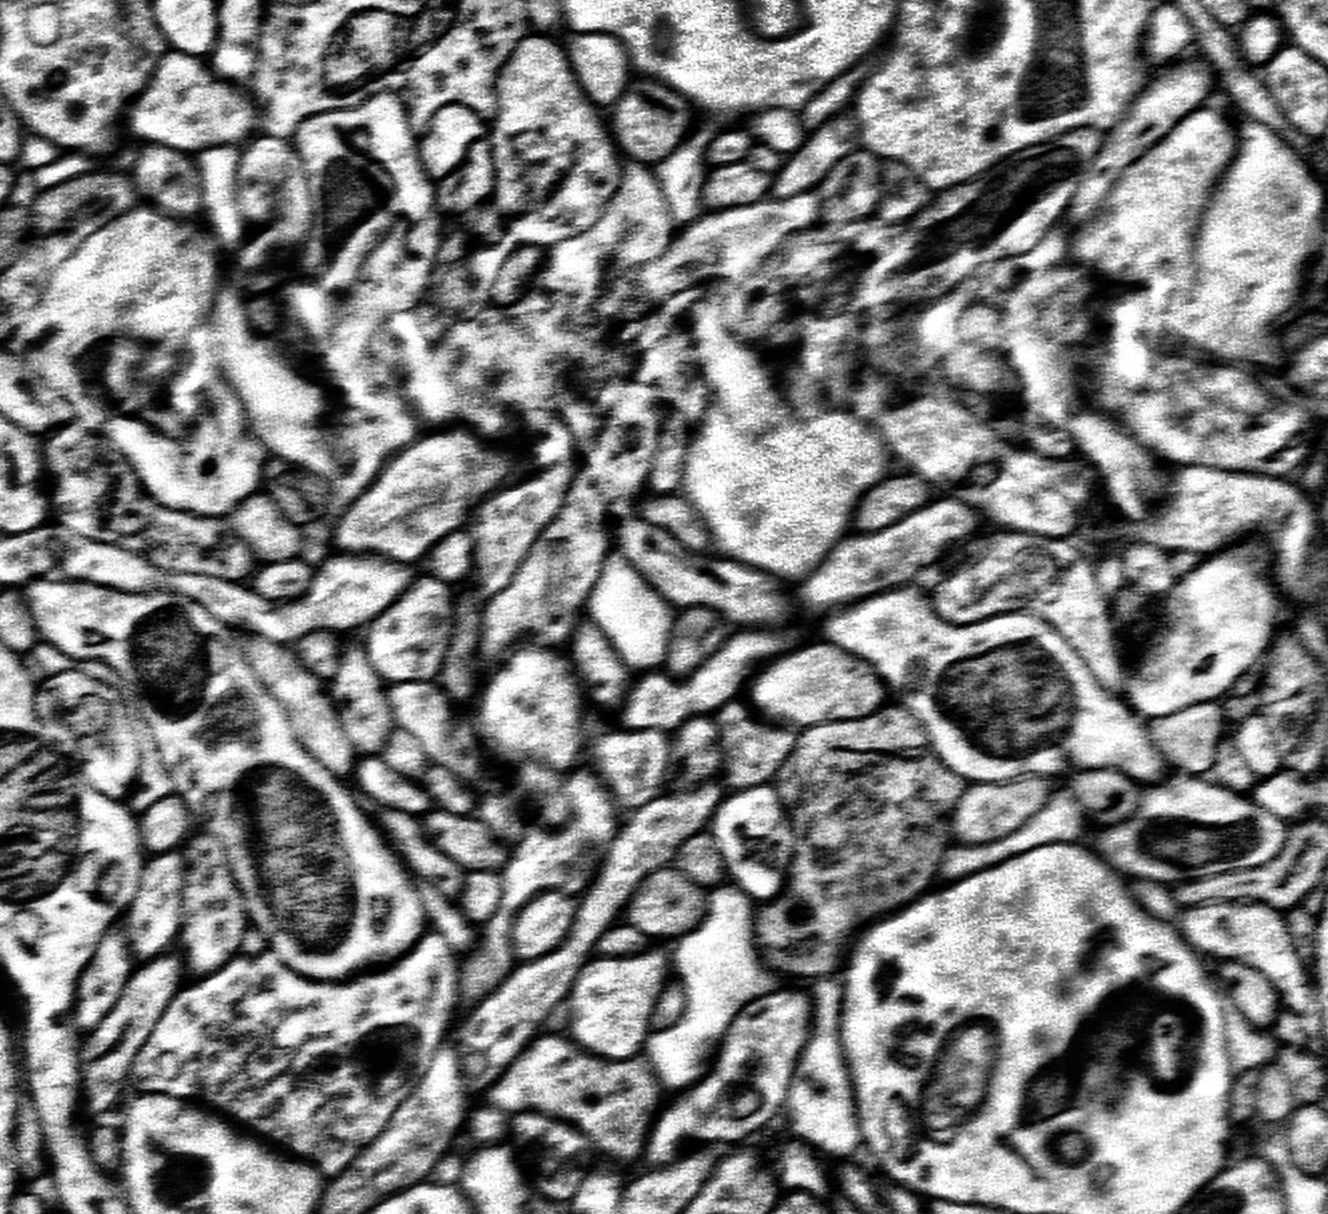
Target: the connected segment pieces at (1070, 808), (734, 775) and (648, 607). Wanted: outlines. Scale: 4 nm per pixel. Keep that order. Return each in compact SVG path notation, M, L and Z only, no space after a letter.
M1067 791L1064 792L1058 793L1057 796L1055 793L1041 812L1034 814L1034 818L1030 818L1020 829L1006 838L994 840L989 844L957 843L956 848L949 847L941 859L939 871L941 873L956 872L954 874L956 880L965 880L966 877L973 875L969 861L996 860L1004 864L1012 857L1033 852L1036 848L1045 848L1051 844L1071 844L1077 841L1080 831L1084 828L1086 813L1075 796Z
M729 702L719 709L718 723L722 729L722 748L726 753L728 784L732 790L758 788L775 781L780 775L780 767L796 748L798 736L795 731L785 730L780 726L763 728L752 721L751 714L742 705L735 702Z
M616 558L616 561L614 560L605 563L604 573L600 575L600 581L591 594L591 623L604 632L604 636L615 649L616 655L625 665L628 663L632 668L648 668L644 670L655 669L652 668L655 664L665 661L666 657L662 654L662 648L670 648L666 632L673 632L673 609L670 606L662 606L662 602L658 602L658 598L654 598L654 594L650 594L650 590L646 590L646 586L642 586L644 577L636 569L629 566L623 559Z

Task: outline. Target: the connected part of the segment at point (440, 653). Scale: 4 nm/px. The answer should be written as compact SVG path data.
M427 578L417 579L407 589L405 595L401 596L392 607L384 611L372 621L368 632L368 650L366 650L367 661L375 669L377 677L385 676L392 684L423 684L435 681L435 676L441 675L445 659L448 655L450 641L454 635L453 625L448 625L448 592L449 585L441 580Z

